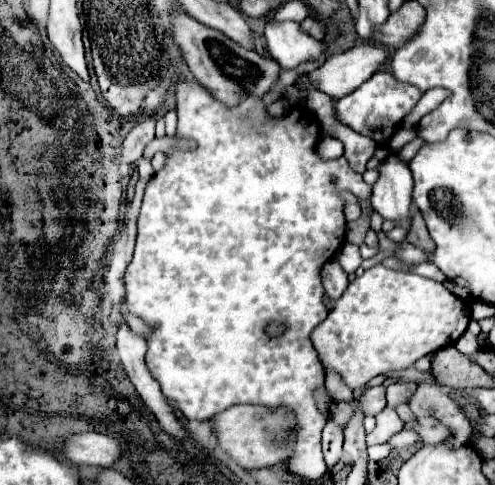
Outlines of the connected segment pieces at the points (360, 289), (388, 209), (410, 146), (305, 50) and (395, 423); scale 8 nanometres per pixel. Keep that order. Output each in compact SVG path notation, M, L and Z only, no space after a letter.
M378 264L368 268L362 276L350 282L346 292L336 302L334 310L322 324L314 328L310 338L320 356L320 362L326 368L334 368L336 372L340 372L342 380L354 390L358 386L364 386L378 374L384 374L388 370L398 372L410 368L418 358L426 356L428 352L436 352L444 346L454 344L464 334L468 322L470 322L468 302L454 296L440 282Z
M396 156L388 158L380 168L380 178L376 180L370 196L372 208L396 226L410 226L410 204L412 204L412 174L406 164Z
M414 138L412 142L408 142L400 152L398 152L398 156L400 156L400 160L402 162L408 162L416 152L418 152L418 148L424 144L424 140L422 138Z
M268 22L264 36L270 56L282 68L298 68L308 60L318 60L322 54L328 54L324 42L314 40L312 36L302 32L298 22Z
M386 406L382 412L376 414L376 428L366 436L368 446L372 444L384 444L388 442L388 438L396 432L402 430L402 420L398 418L398 414L394 412L392 406Z

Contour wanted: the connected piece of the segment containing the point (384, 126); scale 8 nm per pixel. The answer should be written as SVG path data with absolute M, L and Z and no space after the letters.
M378 70L360 88L356 88L352 94L336 102L336 112L338 112L338 120L344 126L352 128L354 132L362 136L372 138L378 144L387 144L390 140L390 133L392 138L400 127L400 122L404 120L404 116L414 108L414 104L418 104L420 96L422 92L414 88L412 84L402 84L400 80L394 78L394 74L386 70Z

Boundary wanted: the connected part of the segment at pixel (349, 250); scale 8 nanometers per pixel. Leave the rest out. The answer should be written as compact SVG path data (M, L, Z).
M344 244L342 250L340 250L340 254L338 254L338 262L340 262L340 266L342 266L342 270L344 270L346 274L356 272L356 268L362 264L362 256L360 256L360 252L358 252L358 246L354 246L354 244Z

